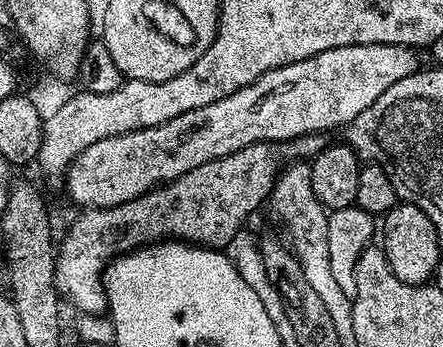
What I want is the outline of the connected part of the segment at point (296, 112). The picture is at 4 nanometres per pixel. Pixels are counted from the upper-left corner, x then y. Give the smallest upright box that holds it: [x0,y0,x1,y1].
[66,45,420,209]

